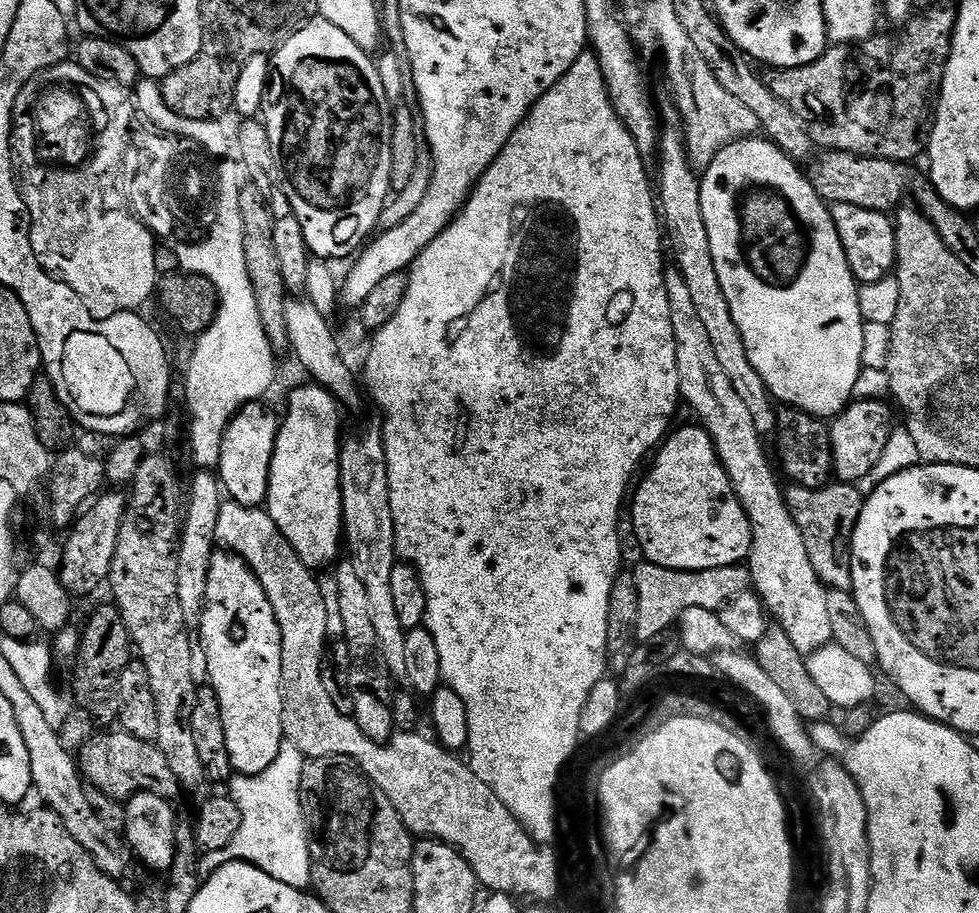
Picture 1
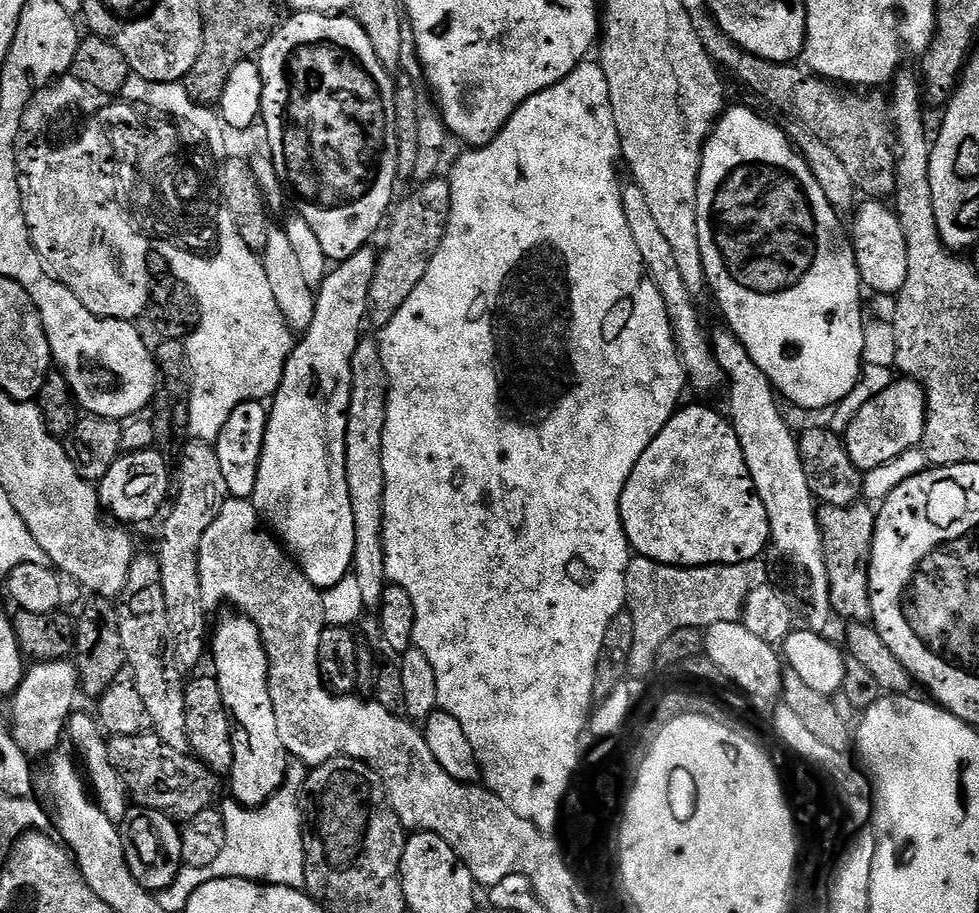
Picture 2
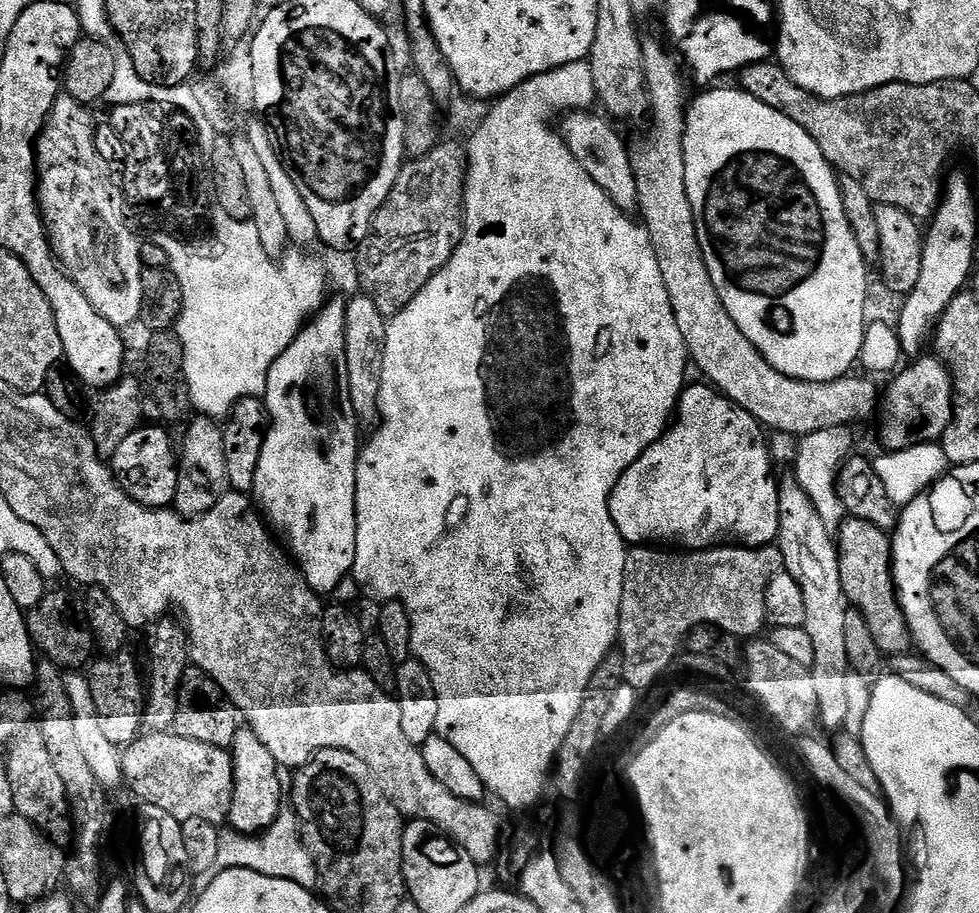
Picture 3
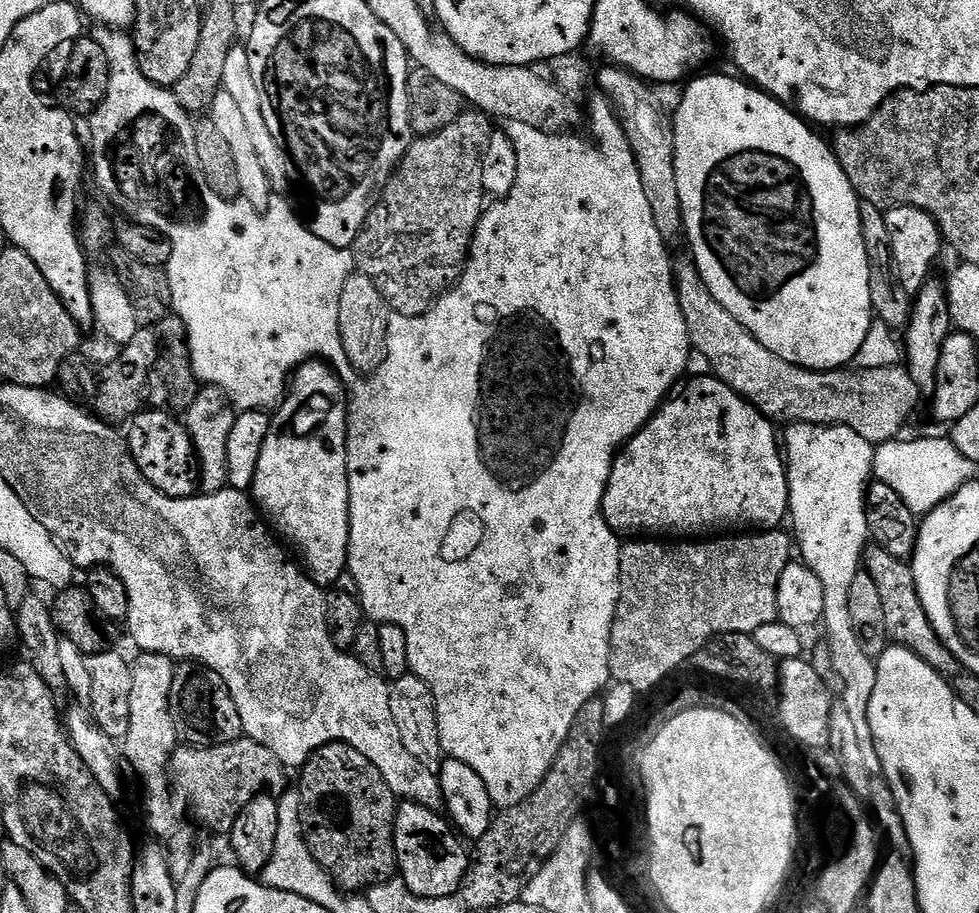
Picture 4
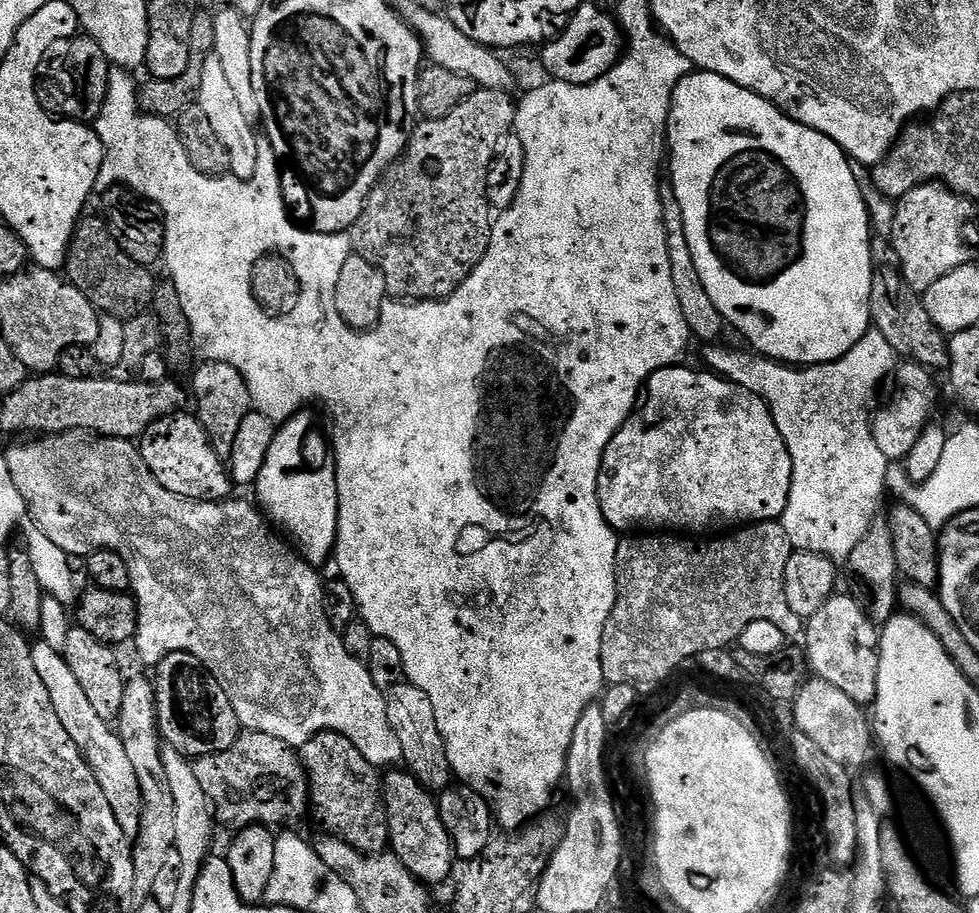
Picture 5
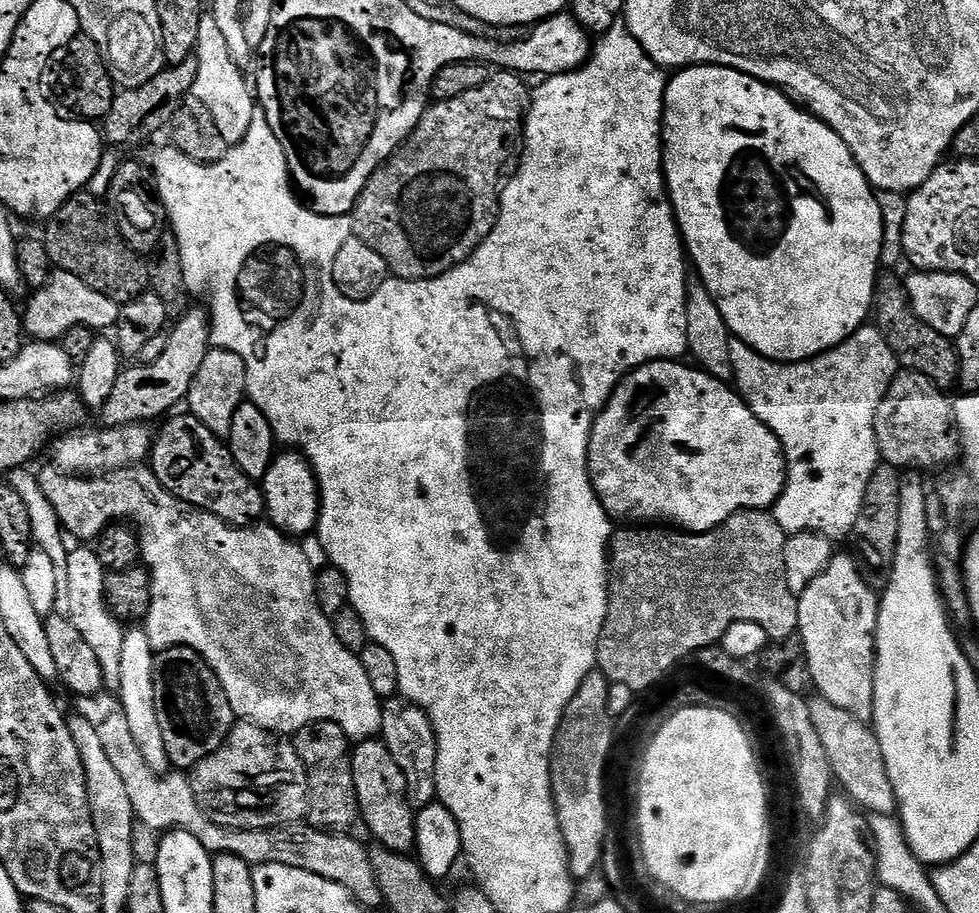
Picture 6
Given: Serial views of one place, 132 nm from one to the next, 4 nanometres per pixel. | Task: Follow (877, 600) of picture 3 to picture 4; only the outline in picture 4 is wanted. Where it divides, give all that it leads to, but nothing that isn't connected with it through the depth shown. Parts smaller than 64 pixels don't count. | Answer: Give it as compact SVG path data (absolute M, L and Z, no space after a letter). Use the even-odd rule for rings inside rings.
M869 546L864 550L862 564L874 582L874 586L878 586L878 594L882 594L889 641L893 645L909 648L911 652L916 652L918 658L922 658L945 678L961 675L962 669L958 658L954 658L954 654L950 654L950 650L942 642L942 638L938 636L934 626L930 624L930 618L926 618L922 598L918 598L911 563L894 558L894 554L890 554L885 548Z

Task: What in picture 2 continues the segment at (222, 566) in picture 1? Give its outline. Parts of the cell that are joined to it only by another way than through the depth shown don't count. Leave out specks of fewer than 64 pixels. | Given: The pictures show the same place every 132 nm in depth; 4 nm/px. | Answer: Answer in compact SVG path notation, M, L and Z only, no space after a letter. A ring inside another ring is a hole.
M231 615L226 617L217 628L215 625L210 636L210 660L212 656L213 662L216 663L214 675L218 682L218 690L222 690L222 702L233 723L234 766L230 773L230 781L232 780L230 796L236 803L246 808L261 808L284 785L290 757L284 750L282 738L278 738L278 718L274 718L274 702L270 698L268 685L268 655L264 649L260 628L246 615Z

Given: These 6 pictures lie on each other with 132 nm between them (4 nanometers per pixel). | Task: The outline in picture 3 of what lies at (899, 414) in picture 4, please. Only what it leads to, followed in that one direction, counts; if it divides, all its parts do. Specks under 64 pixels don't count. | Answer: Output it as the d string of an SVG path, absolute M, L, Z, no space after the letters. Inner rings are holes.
M645 39L644 45L644 77L648 83L648 94L650 97L650 120L653 120L652 133L644 140L644 145L640 149L635 149L632 152L632 165L634 166L634 178L638 182L638 212L642 217L642 223L647 228L650 234L650 242L656 251L658 258L658 270L662 270L662 282L666 286L666 294L670 294L670 306L674 310L674 318L678 322L678 330L682 330L682 338L684 345L688 348L689 357L698 367L704 371L703 379L711 382L719 391L723 392L728 399L733 400L738 406L742 406L748 411L765 429L773 428L776 432L781 432L784 436L796 436L795 438L803 438L814 434L818 430L830 430L831 428L843 428L852 426L855 420L864 420L868 415L875 413L878 408L878 392L876 396L876 384L867 375L856 376L857 374L849 374L840 376L836 380L830 382L806 382L798 378L790 378L786 374L782 374L778 370L774 370L774 366L770 366L770 362L766 362L766 358L762 355L750 341L746 338L746 334L742 334L742 330L738 330L738 326L734 322L734 318L730 318L730 314L726 310L726 306L722 306L722 298L718 298L718 290L714 290L714 282L710 282L710 270L706 270L706 258L702 258L702 246L698 242L698 230L696 229L696 219L692 213L690 206L690 198L686 194L686 158L684 157L684 121L686 119L686 100L684 104L684 76L686 80L686 72L682 67L682 60L679 55L667 43L659 44L656 40Z

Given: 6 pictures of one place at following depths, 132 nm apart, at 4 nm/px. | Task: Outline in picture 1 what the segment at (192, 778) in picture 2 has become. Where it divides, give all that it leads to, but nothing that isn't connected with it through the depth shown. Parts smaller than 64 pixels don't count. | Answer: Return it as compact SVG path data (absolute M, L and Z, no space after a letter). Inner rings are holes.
M123 730L101 732L104 733L86 741L84 749L78 752L80 775L93 789L96 787L95 791L99 795L121 802L127 802L138 792L158 794L169 802L175 801L176 795L181 795L180 779L170 766L166 754L162 754L162 750L155 743L134 738Z

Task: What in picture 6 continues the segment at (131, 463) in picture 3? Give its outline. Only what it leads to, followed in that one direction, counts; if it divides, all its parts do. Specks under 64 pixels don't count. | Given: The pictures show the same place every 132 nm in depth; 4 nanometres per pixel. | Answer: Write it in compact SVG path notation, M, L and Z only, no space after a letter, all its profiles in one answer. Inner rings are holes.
M183 415L165 419L152 441L150 467L158 482L170 495L214 514L233 528L250 528L261 523L266 516L261 485L242 474L221 437L206 430L197 416Z

